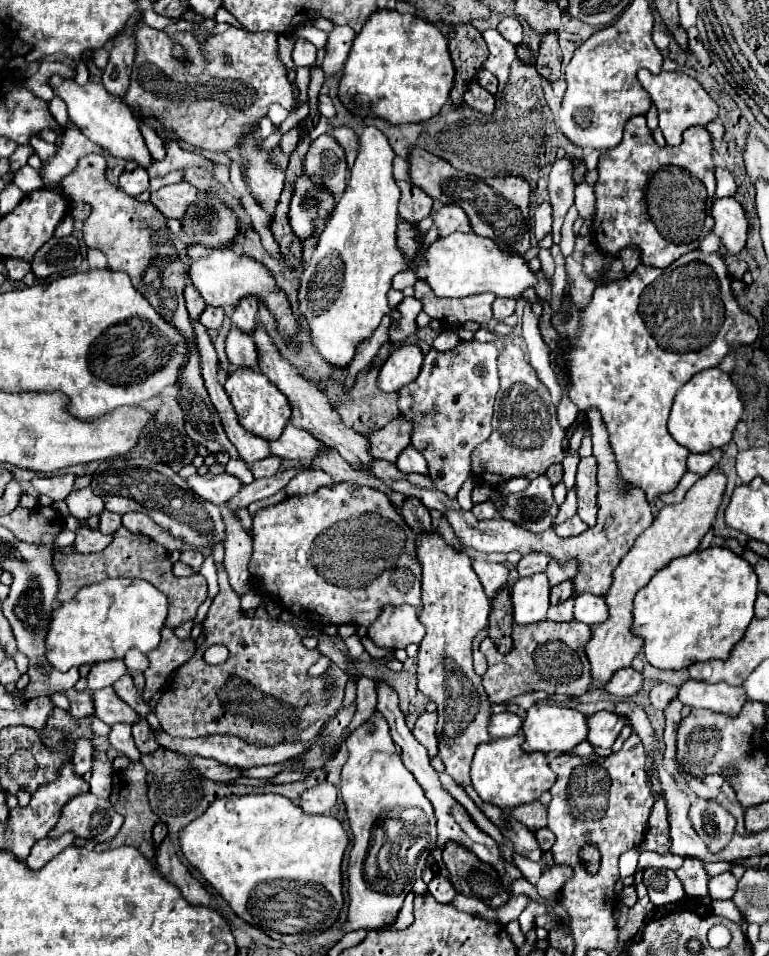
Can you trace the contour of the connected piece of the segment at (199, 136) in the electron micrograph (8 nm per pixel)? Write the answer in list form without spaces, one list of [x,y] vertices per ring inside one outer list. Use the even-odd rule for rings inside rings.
[[[142,25],[138,31],[136,31],[136,43],[138,43],[138,47],[136,47],[136,59],[134,59],[134,65],[132,65],[132,79],[130,79],[130,89],[128,89],[128,93],[126,93],[126,103],[134,109],[134,111],[142,111],[142,115],[144,115],[144,121],[146,121],[146,125],[150,125],[150,115],[152,117],[156,117],[158,121],[162,121],[164,123],[164,127],[170,127],[172,131],[176,131],[176,135],[182,139],[182,141],[186,141],[186,143],[190,143],[190,145],[194,145],[194,147],[200,147],[200,149],[208,149],[208,151],[222,151],[222,153],[228,153],[230,149],[234,149],[238,143],[240,143],[240,139],[242,139],[242,135],[244,133],[250,133],[250,131],[258,131],[258,119],[262,117],[262,115],[266,115],[268,113],[268,105],[272,105],[272,103],[280,103],[282,107],[286,107],[288,111],[294,107],[294,87],[292,87],[292,83],[288,81],[288,71],[286,71],[286,67],[282,65],[282,61],[280,61],[280,57],[278,57],[278,35],[274,35],[274,33],[248,33],[248,31],[242,31],[242,29],[236,29],[236,27],[228,27],[224,33],[220,33],[220,35],[214,35],[214,37],[210,37],[206,43],[202,43],[202,47],[200,47],[200,43],[194,39],[194,35],[192,33],[176,33],[176,35],[172,35],[172,37],[168,37],[164,31],[156,31],[156,29],[152,29],[152,27],[148,27],[148,25]],[[174,43],[182,43],[184,47],[186,47],[186,51],[188,51],[188,57],[190,57],[190,61],[188,63],[178,63],[178,61],[174,61],[172,59],[172,45]]]

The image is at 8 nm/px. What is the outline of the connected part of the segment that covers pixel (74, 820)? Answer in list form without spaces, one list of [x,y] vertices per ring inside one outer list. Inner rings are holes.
[[[88,791],[72,797],[72,801],[64,805],[56,829],[52,829],[48,837],[60,837],[62,833],[72,831],[76,837],[100,843],[110,841],[118,833],[120,825],[122,817],[114,811],[110,799],[96,797]]]

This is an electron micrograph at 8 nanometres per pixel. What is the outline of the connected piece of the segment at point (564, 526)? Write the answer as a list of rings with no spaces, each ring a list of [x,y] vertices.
[[[574,515],[574,517],[566,519],[566,521],[564,521],[564,523],[560,523],[560,525],[554,525],[556,535],[558,535],[558,537],[562,537],[562,539],[566,539],[566,537],[576,537],[576,535],[584,533],[586,529],[588,529],[588,525],[584,525],[584,521],[580,521],[580,517],[578,517],[578,515]]]

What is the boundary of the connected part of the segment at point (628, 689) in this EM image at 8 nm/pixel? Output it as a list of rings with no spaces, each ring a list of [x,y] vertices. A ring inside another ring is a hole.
[[[632,667],[628,669],[620,669],[612,679],[610,683],[604,687],[608,693],[616,695],[616,697],[632,697],[640,691],[642,687],[642,675],[638,671],[634,671]]]

